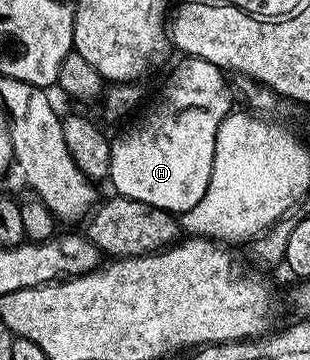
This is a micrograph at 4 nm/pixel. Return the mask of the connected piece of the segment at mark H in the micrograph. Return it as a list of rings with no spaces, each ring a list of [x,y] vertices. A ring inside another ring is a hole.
[[[183,56],[182,62],[170,73],[170,78],[162,85],[154,106],[142,117],[139,125],[130,125],[110,143],[109,184],[114,184],[113,192],[119,197],[139,200],[173,215],[187,213],[208,191],[208,179],[212,179],[212,163],[216,151],[216,131],[218,125],[232,111],[230,105],[235,94],[232,85],[226,82],[227,74],[208,63],[208,59]]]

